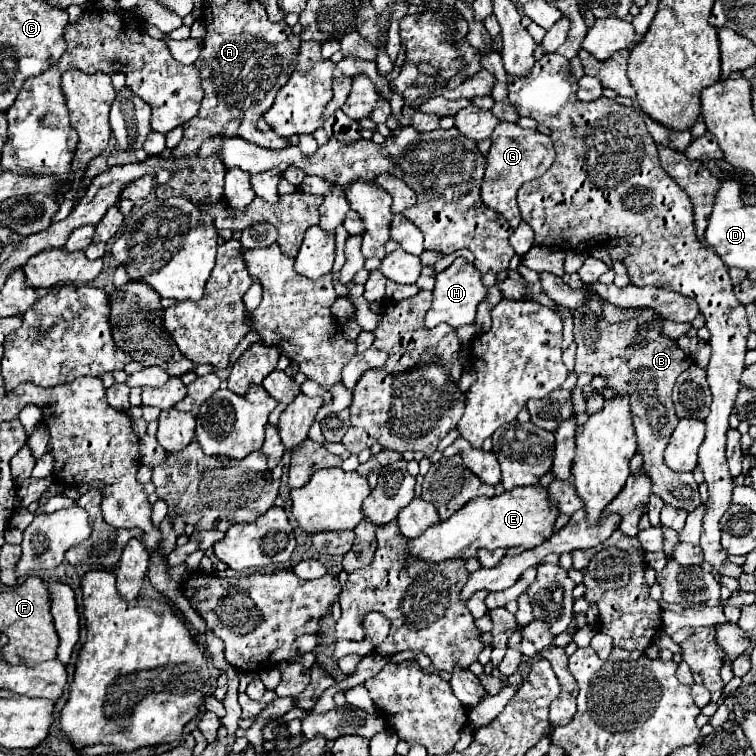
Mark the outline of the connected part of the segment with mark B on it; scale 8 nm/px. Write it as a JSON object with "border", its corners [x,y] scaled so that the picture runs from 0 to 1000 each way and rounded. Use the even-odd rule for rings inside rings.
{"border":[[[783,382],[778,385],[783,390],[783,396],[778,396],[778,406],[759,411],[759,451],[765,454],[759,491],[765,496],[772,491],[783,496],[794,496],[802,501],[802,509],[807,515],[817,517],[817,522],[833,522],[839,565],[844,578],[844,599],[852,604],[852,623],[857,623],[862,634],[862,652],[876,657],[878,665],[905,673],[907,679],[915,679],[921,671],[929,668],[923,639],[918,636],[915,626],[894,628],[894,623],[884,623],[876,604],[886,583],[886,575],[897,560],[892,546],[892,533],[886,525],[889,512],[897,496],[915,483],[915,475],[894,456],[894,451],[878,446],[870,435],[854,440],[836,440],[836,433],[854,430],[854,417],[868,417],[862,409],[849,409],[847,417],[836,425],[825,425],[815,430],[799,427],[799,422],[788,417],[788,411],[794,411],[794,406],[788,406],[788,401],[794,401],[794,393]],[[844,443],[857,448],[854,459],[833,462],[836,448],[841,448]]]}

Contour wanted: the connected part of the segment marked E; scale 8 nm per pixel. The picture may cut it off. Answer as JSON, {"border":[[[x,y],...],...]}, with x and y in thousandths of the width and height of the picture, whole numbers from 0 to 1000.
{"border":[[[714,642],[685,644],[683,649],[667,649],[656,657],[619,663],[595,687],[582,689],[577,697],[561,702],[561,708],[542,713],[540,726],[545,729],[545,734],[556,739],[571,739],[574,745],[585,745],[590,739],[622,739],[630,734],[630,726],[635,724],[651,729],[661,724],[704,726],[730,710],[735,684],[738,671],[728,663],[725,647]]]}

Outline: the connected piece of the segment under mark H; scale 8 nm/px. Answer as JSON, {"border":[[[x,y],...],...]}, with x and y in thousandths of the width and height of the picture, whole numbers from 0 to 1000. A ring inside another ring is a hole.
{"border":[[[606,340],[590,358],[577,364],[577,380],[574,380],[574,398],[563,417],[563,433],[577,433],[582,427],[593,427],[598,433],[622,430],[630,425],[630,406],[635,398],[640,398],[646,390],[646,382],[638,377],[635,358],[619,348],[616,343]]]}

